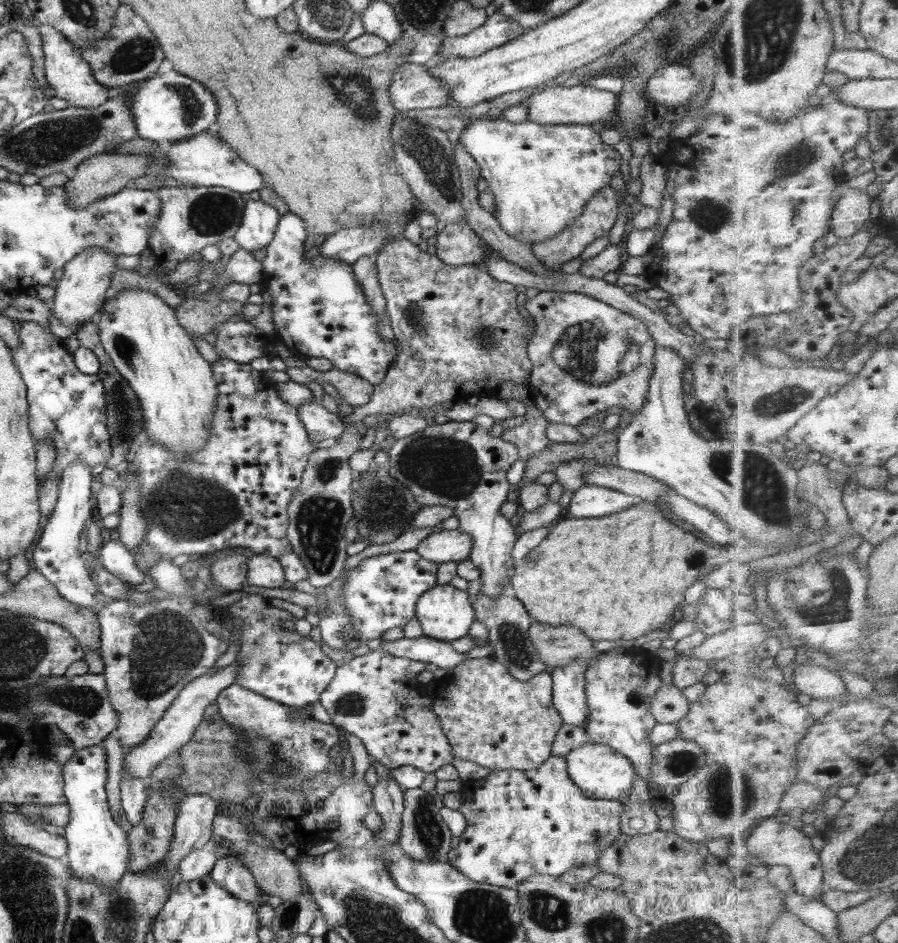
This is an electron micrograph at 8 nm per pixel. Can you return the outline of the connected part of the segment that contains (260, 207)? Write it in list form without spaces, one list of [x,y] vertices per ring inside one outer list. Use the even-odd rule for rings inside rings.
[[[260,199],[245,202],[241,224],[233,237],[239,247],[252,252],[268,246],[274,238],[281,216],[278,210]]]

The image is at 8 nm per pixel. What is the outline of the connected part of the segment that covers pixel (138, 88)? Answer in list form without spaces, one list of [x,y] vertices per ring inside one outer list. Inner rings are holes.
[[[177,70],[155,73],[152,78],[136,82],[127,88],[131,86],[135,86],[131,93],[131,112],[136,122],[138,137],[142,139],[158,144],[166,141],[178,142],[216,127],[219,105],[212,91]]]

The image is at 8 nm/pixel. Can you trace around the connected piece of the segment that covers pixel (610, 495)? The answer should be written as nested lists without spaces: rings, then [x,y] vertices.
[[[582,485],[572,494],[568,514],[574,518],[602,518],[630,508],[643,500],[619,490],[596,485]]]

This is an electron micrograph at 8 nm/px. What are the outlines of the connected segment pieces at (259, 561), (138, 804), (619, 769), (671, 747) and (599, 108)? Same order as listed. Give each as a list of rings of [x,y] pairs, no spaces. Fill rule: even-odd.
[[[255,554],[247,561],[247,584],[266,588],[286,588],[286,578],[281,562],[272,556]]]
[[[126,771],[123,772],[119,786],[123,811],[131,826],[136,825],[142,819],[144,805],[148,800],[147,786],[142,783],[140,777],[132,777]]]
[[[584,743],[582,746],[572,748],[563,757],[566,760],[568,776],[574,781],[574,784],[578,785],[578,788],[585,792],[587,797],[618,800],[618,798],[628,796],[637,776],[633,764],[626,756],[603,744]]]
[[[676,738],[654,747],[650,761],[650,792],[655,797],[671,798],[686,780],[706,763],[700,744]]]
[[[581,82],[581,84],[572,86],[572,88],[556,84],[554,87],[546,88],[541,92],[536,91],[534,95],[520,104],[524,104],[527,107],[528,122],[542,124],[543,126],[582,124],[600,128],[612,116],[616,115],[615,111],[618,102],[619,98],[617,98],[614,92],[598,90],[598,88],[592,88],[592,86],[588,86],[585,82]]]

